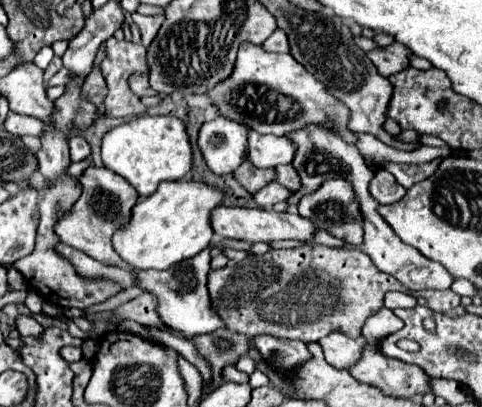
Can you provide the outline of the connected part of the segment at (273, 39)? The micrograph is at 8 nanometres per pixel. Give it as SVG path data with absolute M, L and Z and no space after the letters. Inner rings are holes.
M278 28L278 30L262 44L262 48L268 50L268 52L288 52L290 46L288 46L288 38L286 38L284 30Z

